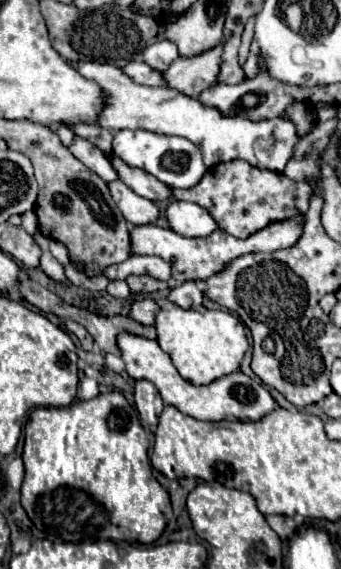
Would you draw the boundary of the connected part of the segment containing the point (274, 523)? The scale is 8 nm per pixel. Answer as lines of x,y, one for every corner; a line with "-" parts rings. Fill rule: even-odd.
266,515
266,521
278,533
278,537
282,541
292,537
294,531
296,531
296,523
294,523
292,517
286,517
286,515

